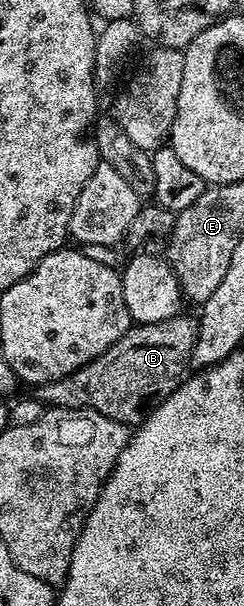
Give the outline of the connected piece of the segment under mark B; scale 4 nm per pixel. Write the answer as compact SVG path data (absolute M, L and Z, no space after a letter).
M185 314L161 320L155 324L131 326L103 356L97 356L92 362L88 362L83 368L76 370L70 376L60 378L51 384L37 385L37 399L41 400L43 405L51 408L88 408L92 412L104 414L121 424L137 426L159 404L163 404L169 398L170 393L178 387L179 377L187 371L185 368L188 368L190 364L190 355L196 346L197 337L197 323L193 319L189 320Z

